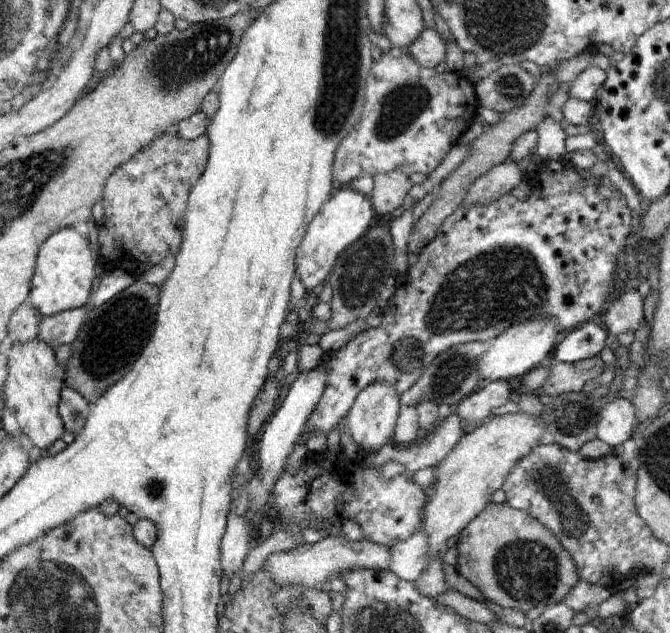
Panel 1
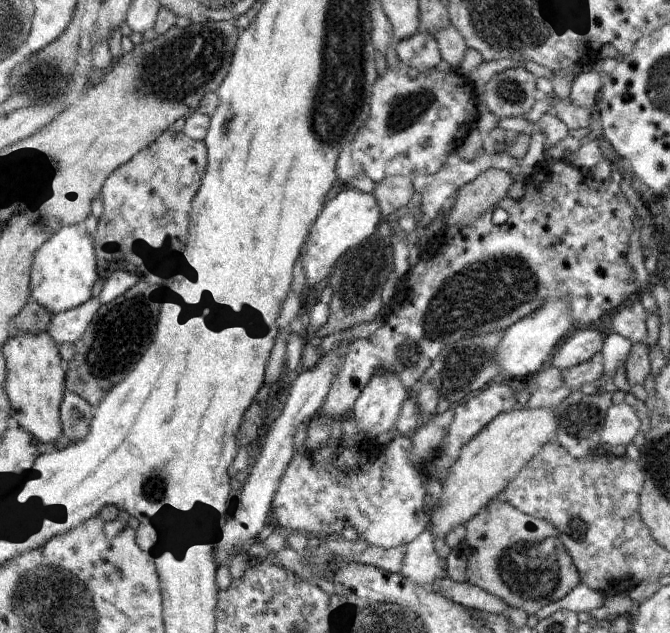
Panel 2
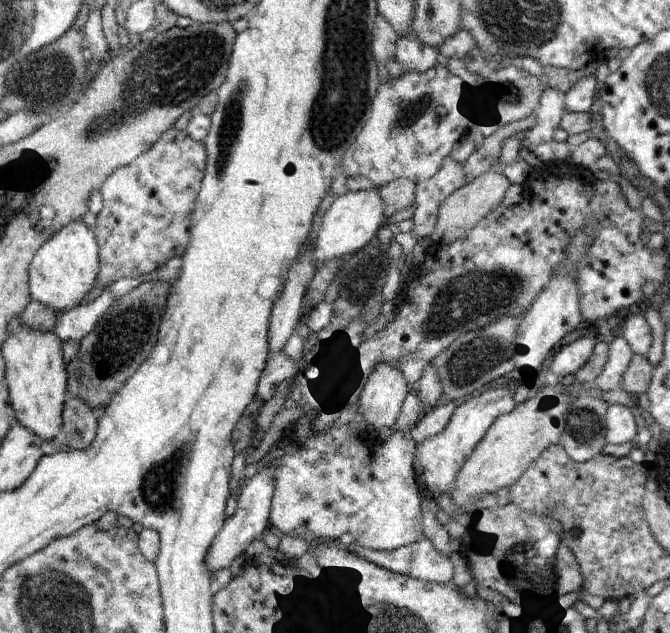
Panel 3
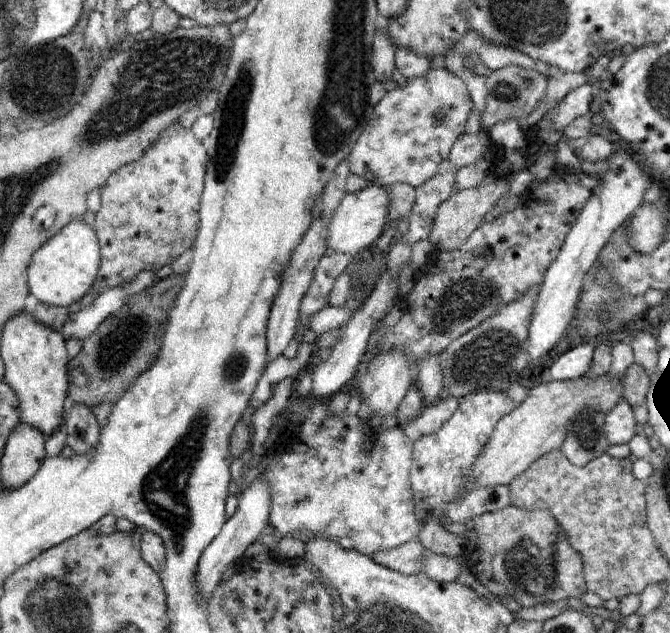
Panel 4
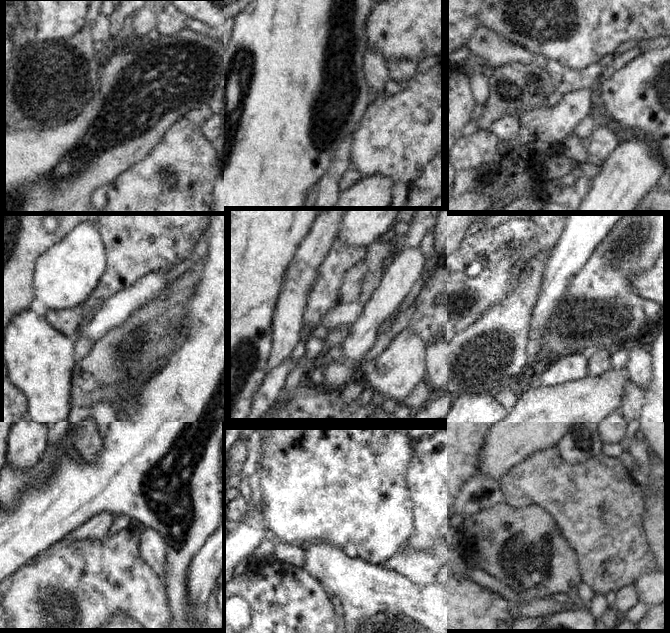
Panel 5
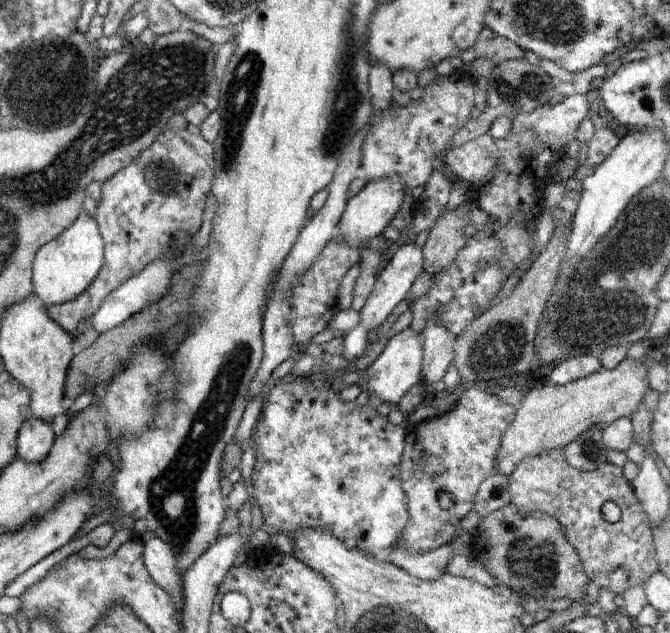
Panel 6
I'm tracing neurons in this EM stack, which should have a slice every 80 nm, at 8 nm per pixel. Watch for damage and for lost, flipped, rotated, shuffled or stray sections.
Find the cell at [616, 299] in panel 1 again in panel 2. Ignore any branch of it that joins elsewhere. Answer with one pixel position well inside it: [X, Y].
[631, 321]

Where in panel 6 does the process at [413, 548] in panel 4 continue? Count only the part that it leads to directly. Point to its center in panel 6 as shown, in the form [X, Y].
[432, 565]

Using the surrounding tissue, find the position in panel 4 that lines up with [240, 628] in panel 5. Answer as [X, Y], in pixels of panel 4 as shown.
[237, 621]

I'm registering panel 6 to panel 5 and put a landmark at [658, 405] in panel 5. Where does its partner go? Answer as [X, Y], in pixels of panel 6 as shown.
[666, 401]

